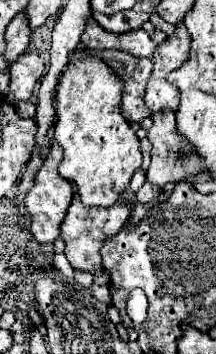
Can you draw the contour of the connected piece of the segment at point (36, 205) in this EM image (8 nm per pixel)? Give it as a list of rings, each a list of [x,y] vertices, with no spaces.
[[[48,130],[46,136],[50,138],[52,146],[50,146],[46,158],[44,158],[44,164],[34,174],[34,186],[28,190],[28,194],[24,198],[26,210],[28,210],[30,220],[32,220],[30,231],[34,239],[41,244],[54,243],[55,240],[59,239],[62,220],[64,220],[66,210],[68,210],[68,206],[72,202],[72,196],[74,196],[72,184],[58,174],[58,164],[62,160],[62,150],[60,150],[60,144],[54,138],[54,130]]]

